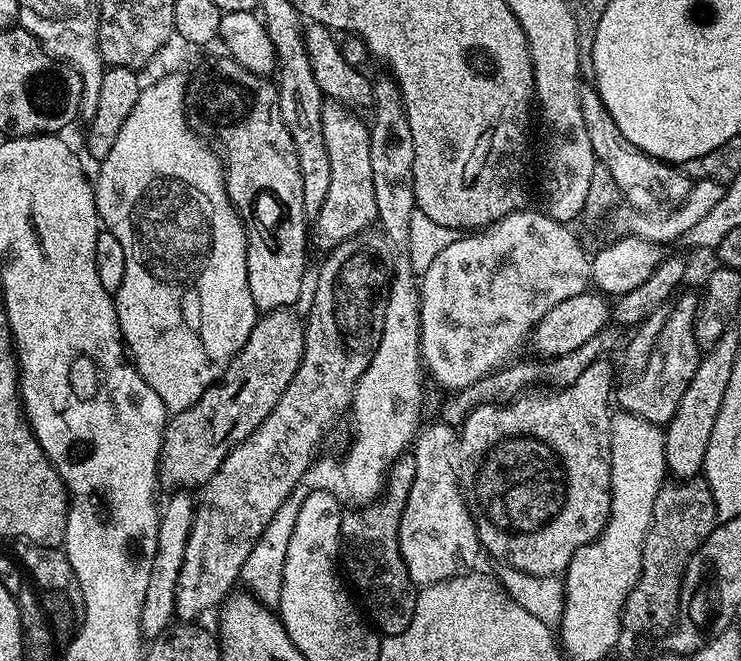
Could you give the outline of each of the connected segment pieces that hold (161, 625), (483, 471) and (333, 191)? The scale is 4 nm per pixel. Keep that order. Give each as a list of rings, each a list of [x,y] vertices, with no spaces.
[[[187,489],[173,491],[168,502],[164,502],[158,528],[158,546],[155,548],[153,565],[150,566],[149,585],[146,586],[146,597],[142,606],[140,632],[147,641],[153,641],[171,627],[175,617],[176,586],[185,557],[186,542],[192,529],[195,516],[195,499]]]
[[[608,358],[595,360],[586,370],[582,370],[582,378],[578,378],[573,384],[565,384],[557,387],[556,392],[532,392],[525,391],[515,400],[507,402],[485,402],[477,404],[467,413],[464,425],[458,428],[458,475],[460,486],[464,494],[464,501],[472,515],[472,521],[476,527],[476,533],[480,539],[481,549],[489,552],[496,560],[501,560],[501,565],[516,568],[520,572],[529,572],[535,576],[555,576],[561,570],[567,568],[570,558],[582,546],[586,546],[591,540],[603,532],[608,515],[610,514],[610,502],[612,501],[612,483],[610,482],[610,434],[612,433],[612,416],[608,412],[608,400],[613,399],[614,384],[612,388],[612,364]]]
[[[325,102],[322,106],[322,139],[326,142],[326,154],[330,154],[330,191],[314,221],[314,244],[323,250],[336,248],[359,232],[369,231],[377,223],[373,171],[370,170],[369,125],[356,116],[359,115],[347,104]]]

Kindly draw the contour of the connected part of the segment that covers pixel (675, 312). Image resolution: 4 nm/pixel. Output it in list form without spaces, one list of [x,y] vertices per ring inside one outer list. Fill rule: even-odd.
[[[684,296],[678,300],[668,308],[666,326],[662,326],[650,350],[646,366],[631,377],[633,380],[629,384],[624,384],[621,388],[619,385],[614,396],[615,403],[620,403],[619,407],[623,411],[632,412],[646,418],[646,422],[661,426],[667,426],[674,418],[674,410],[678,410],[678,402],[682,402],[682,394],[686,394],[686,386],[690,386],[690,378],[694,378],[694,370],[698,370],[702,355],[700,343],[696,341],[694,334],[700,300],[692,296]]]

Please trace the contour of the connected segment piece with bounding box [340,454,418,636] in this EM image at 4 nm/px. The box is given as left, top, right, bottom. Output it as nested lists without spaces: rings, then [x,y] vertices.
[[[415,455],[399,456],[392,463],[391,470],[388,471],[388,479],[384,481],[383,492],[372,503],[352,510],[356,512],[345,511],[340,523],[343,571],[345,573],[348,571],[352,575],[353,585],[351,584],[351,587],[353,589],[356,587],[360,591],[359,603],[363,605],[366,612],[366,607],[368,607],[367,615],[371,623],[384,636],[402,634],[402,630],[410,626],[416,609],[418,592],[402,562],[398,542],[400,518],[404,513],[406,498],[410,494],[410,486],[414,484],[415,469]]]

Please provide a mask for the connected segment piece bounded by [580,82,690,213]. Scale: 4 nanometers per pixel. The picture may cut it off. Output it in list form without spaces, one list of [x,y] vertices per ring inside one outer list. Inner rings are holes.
[[[584,82],[580,85],[580,105],[582,106],[582,122],[586,126],[586,134],[590,138],[590,146],[594,150],[597,161],[610,170],[614,177],[616,191],[625,200],[629,209],[640,212],[661,211],[662,206],[675,206],[683,203],[687,198],[690,180],[683,176],[679,167],[665,161],[656,160],[653,156],[647,156],[629,142],[620,133],[614,118],[606,110],[602,102],[600,92],[591,83]]]

